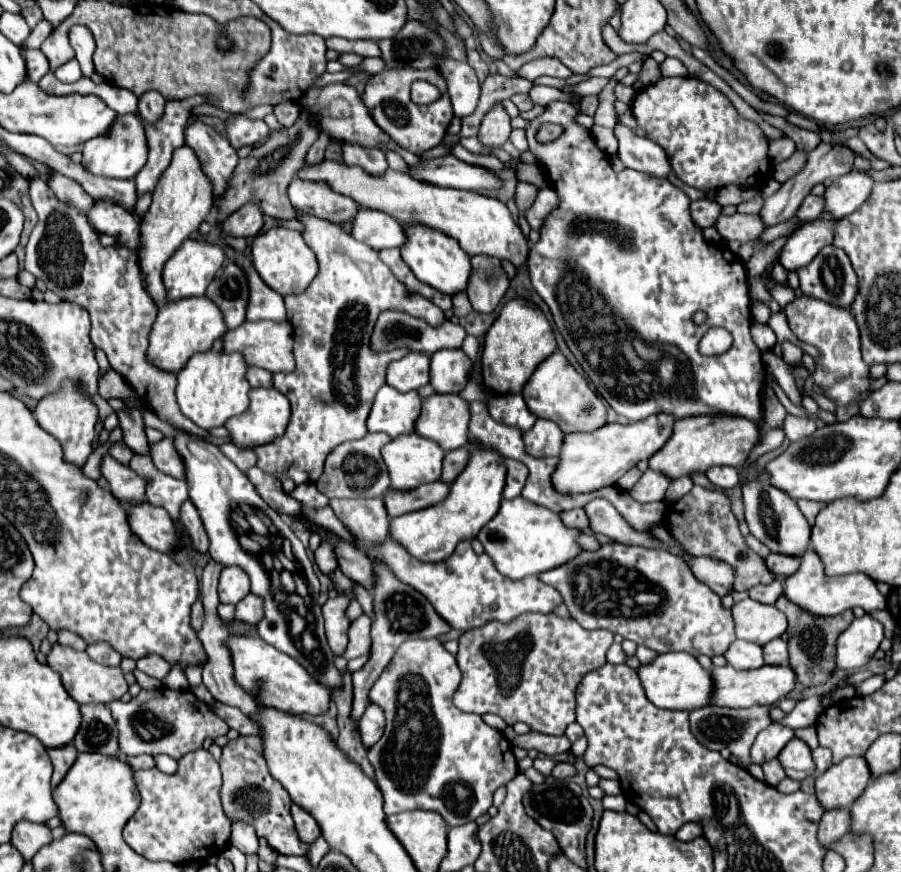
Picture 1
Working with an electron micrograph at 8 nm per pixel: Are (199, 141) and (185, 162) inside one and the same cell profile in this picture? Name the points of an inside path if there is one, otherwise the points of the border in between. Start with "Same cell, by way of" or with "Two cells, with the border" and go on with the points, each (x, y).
Two cells, with the border (185, 144), (190, 149), (193, 149), (200, 162), (202, 173), (205, 173), (205, 176), (209, 178), (210, 187), (213, 191), (213, 203)

